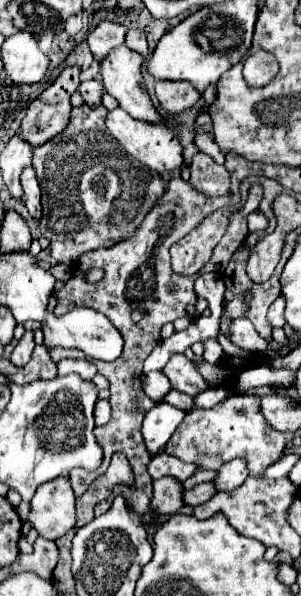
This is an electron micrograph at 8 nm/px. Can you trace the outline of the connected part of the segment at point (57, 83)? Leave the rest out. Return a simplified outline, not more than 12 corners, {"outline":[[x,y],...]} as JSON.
{"outline":[[65,67],[27,109],[19,135],[41,147],[71,119],[79,67]]}

